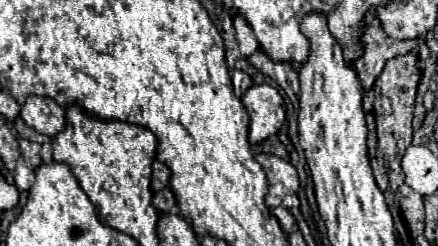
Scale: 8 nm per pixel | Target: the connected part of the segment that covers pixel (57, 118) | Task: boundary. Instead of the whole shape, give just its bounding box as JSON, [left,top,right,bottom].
[21,96,65,136]

